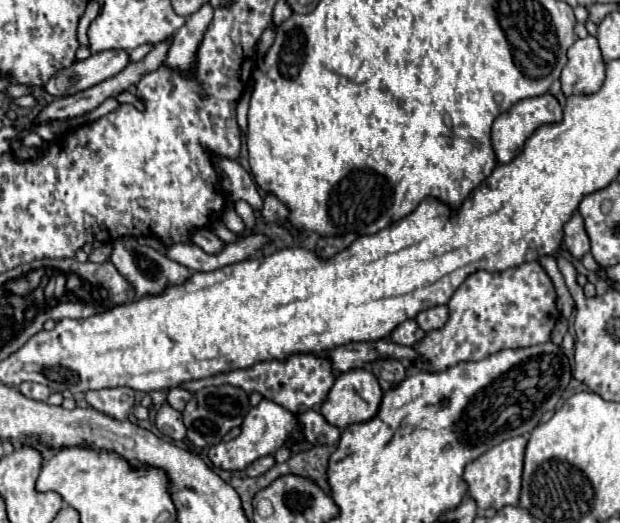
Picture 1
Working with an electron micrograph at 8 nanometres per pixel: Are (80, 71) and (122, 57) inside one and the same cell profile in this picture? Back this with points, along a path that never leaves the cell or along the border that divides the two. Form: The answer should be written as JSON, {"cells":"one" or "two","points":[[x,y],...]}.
{"cells":"one","points":[[109,68]]}

